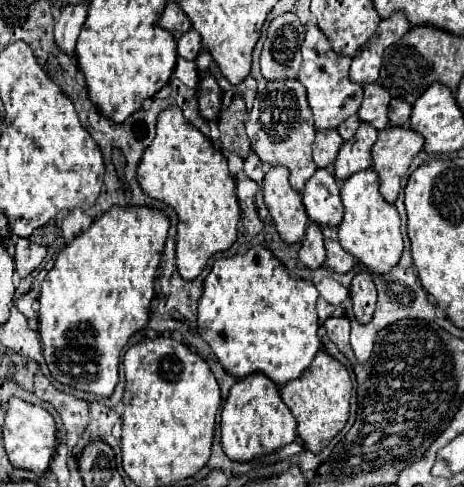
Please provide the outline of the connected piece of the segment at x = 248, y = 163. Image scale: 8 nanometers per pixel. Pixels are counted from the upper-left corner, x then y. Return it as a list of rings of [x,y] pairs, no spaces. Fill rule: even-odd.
[[[251,152],[251,156],[245,160],[245,174],[247,174],[251,180],[255,180],[257,184],[263,182],[263,176],[265,176],[265,172],[263,172],[263,162],[261,162],[259,156],[255,156],[253,152]]]

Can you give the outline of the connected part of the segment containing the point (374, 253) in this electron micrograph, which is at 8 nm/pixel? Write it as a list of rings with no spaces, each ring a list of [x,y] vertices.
[[[363,170],[353,174],[341,186],[341,202],[345,208],[343,220],[339,224],[339,242],[341,246],[353,254],[361,264],[369,268],[373,274],[387,274],[393,266],[397,266],[403,254],[403,238],[399,230],[399,214],[395,206],[387,204],[379,196],[379,180],[375,170]]]

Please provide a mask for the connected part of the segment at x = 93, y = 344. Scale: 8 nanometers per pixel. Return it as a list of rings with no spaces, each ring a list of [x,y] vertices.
[[[135,206],[111,208],[59,252],[55,266],[47,272],[41,284],[39,294],[39,334],[43,358],[57,382],[103,398],[113,394],[117,386],[121,350],[149,320],[153,282],[167,240],[167,230],[169,218],[159,210]]]

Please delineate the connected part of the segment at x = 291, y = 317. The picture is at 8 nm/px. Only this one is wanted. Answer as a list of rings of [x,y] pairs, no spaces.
[[[253,246],[245,254],[235,254],[231,258],[219,258],[213,262],[209,276],[205,278],[203,296],[199,300],[197,330],[211,346],[215,358],[227,374],[245,378],[253,372],[261,372],[275,384],[283,386],[291,380],[297,380],[311,366],[317,350],[321,350],[321,340],[317,336],[319,320],[315,312],[317,296],[319,292],[313,282],[289,276],[287,268],[267,248]]]

